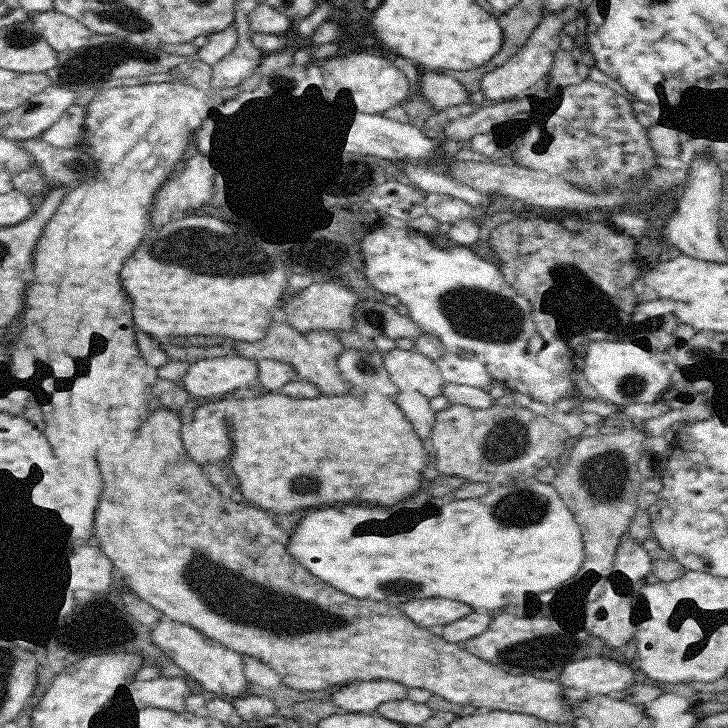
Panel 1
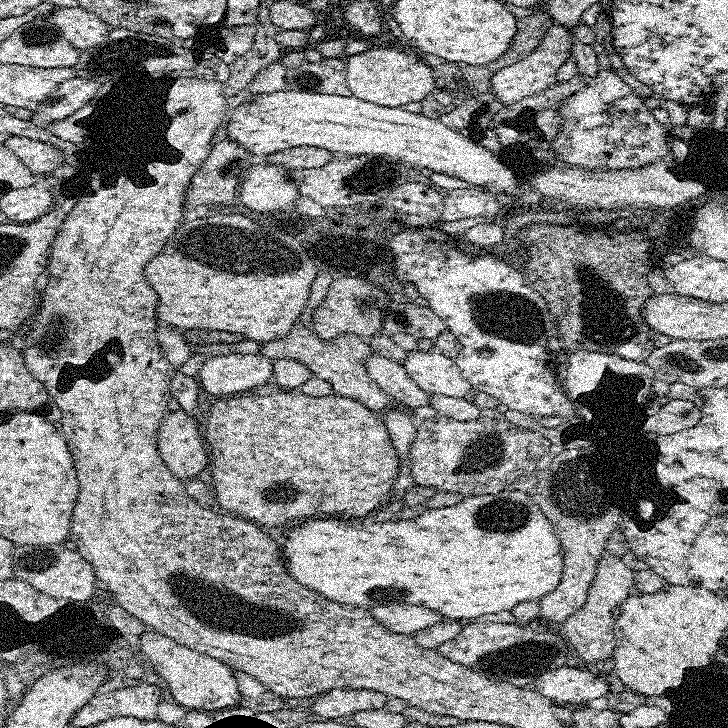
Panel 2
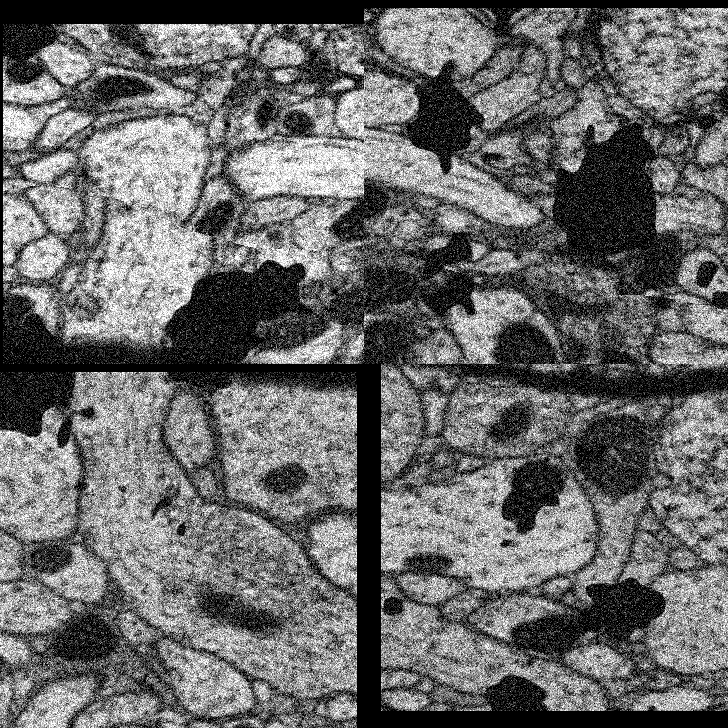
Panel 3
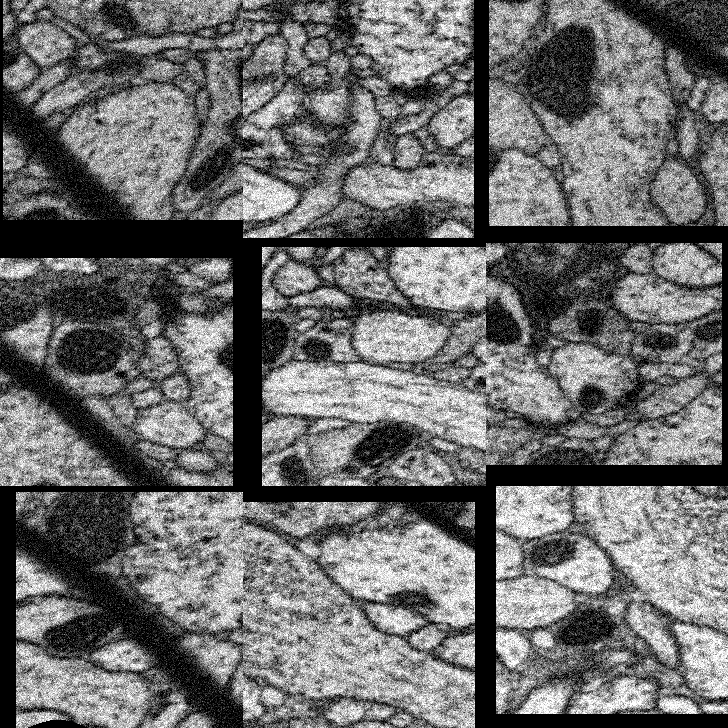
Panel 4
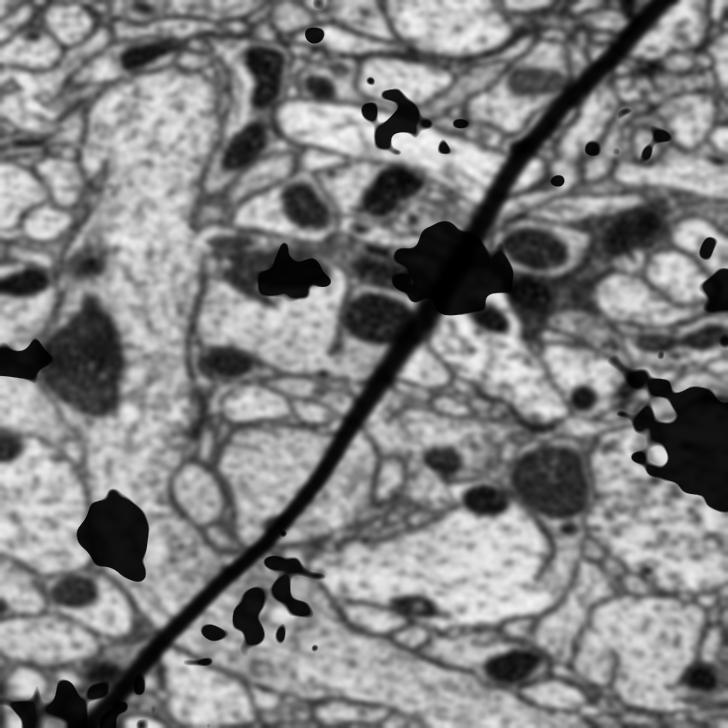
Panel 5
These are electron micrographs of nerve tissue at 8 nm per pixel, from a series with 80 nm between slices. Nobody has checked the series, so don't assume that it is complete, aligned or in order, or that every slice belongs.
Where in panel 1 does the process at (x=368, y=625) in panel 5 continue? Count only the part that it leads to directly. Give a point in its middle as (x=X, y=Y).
(x=426, y=613)

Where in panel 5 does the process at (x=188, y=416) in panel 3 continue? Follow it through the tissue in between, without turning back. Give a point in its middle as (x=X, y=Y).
(x=196, y=492)

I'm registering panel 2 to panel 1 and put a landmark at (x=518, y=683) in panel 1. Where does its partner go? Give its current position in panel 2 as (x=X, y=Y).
(x=498, y=688)

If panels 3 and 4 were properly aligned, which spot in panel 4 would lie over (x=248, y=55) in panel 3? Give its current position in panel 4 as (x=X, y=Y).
(x=236, y=21)

